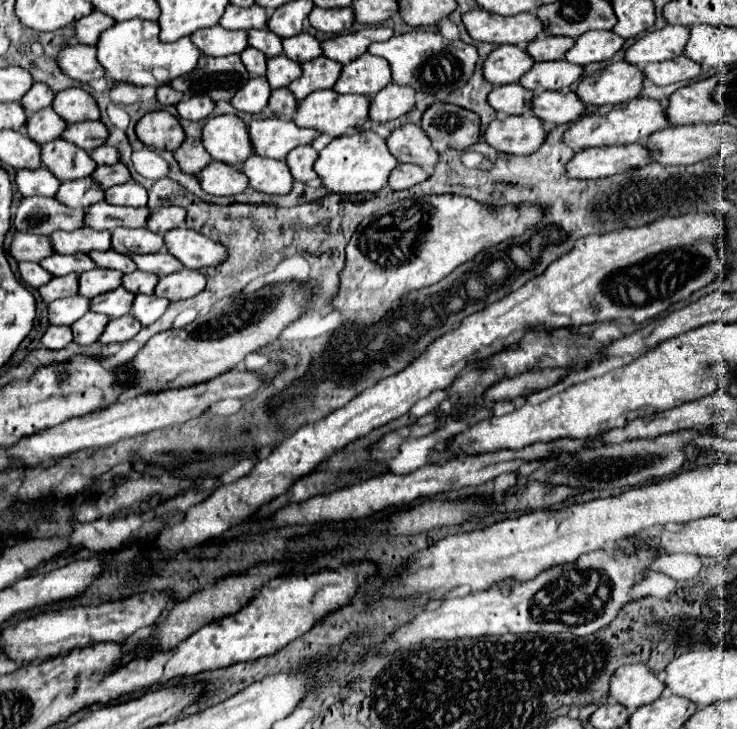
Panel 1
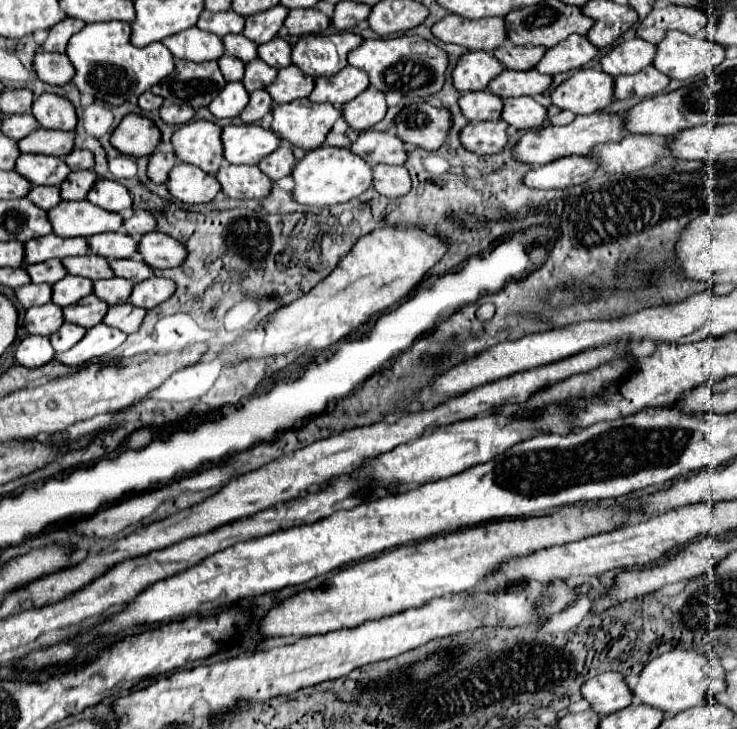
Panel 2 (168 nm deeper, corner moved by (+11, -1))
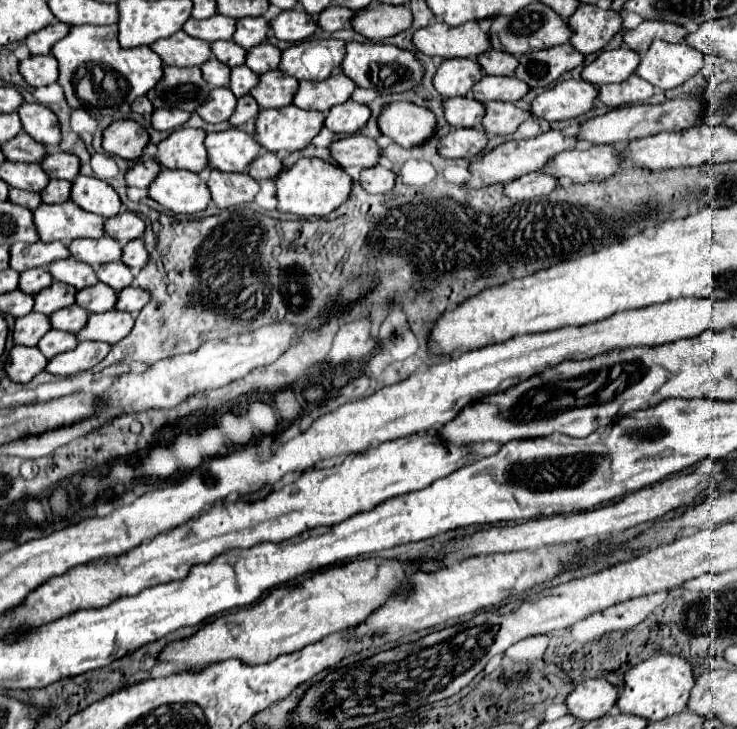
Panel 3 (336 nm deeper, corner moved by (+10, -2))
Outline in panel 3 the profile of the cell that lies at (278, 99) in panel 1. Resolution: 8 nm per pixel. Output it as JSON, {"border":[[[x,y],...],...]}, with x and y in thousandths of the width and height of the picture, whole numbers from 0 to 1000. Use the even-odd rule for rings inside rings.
{"border":[[[331,130],[331,133],[323,136],[323,144],[320,144],[320,150],[318,150],[318,155],[315,155],[315,160],[312,160],[309,166],[312,166],[318,174],[326,174],[326,171],[331,171],[336,163],[347,163],[350,152],[353,152],[350,141],[347,141],[339,130]]]}

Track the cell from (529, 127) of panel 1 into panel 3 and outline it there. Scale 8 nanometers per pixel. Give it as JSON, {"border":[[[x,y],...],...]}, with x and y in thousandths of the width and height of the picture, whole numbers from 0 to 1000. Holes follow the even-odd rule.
{"border":[[[619,174],[611,177],[594,196],[592,207],[602,218],[640,218],[643,213],[654,210],[662,196],[662,188],[654,177],[632,177]]]}

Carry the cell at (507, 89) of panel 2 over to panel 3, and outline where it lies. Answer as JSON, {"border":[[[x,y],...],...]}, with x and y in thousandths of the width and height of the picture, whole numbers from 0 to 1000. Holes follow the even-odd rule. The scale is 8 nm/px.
{"border":[[[657,103],[657,108],[651,108],[643,119],[640,119],[640,133],[651,141],[662,141],[662,139],[703,139],[706,133],[711,133],[716,128],[719,119],[714,119],[714,114],[708,114],[700,106],[668,106],[668,103]]]}

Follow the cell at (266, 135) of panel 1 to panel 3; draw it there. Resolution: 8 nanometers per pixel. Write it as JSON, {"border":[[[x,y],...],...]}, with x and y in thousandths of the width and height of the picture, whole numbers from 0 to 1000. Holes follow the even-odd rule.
{"border":[[[326,177],[282,182],[277,196],[282,207],[282,229],[309,237],[331,237],[355,204],[342,185],[334,185]]]}

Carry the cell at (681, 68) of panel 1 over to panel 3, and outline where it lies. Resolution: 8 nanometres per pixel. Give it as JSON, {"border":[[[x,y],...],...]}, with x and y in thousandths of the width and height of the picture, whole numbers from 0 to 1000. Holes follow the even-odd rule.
{"border":[[[858,103],[855,108],[844,114],[817,117],[811,119],[811,139],[828,150],[844,147],[844,144],[863,144],[887,130],[887,119],[868,108],[866,103]]]}

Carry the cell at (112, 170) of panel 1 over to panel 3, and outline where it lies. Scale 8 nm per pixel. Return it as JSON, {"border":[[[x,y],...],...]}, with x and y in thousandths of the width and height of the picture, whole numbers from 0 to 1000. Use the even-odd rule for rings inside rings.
{"border":[[[68,246],[62,259],[54,262],[57,278],[87,278],[95,273],[95,248],[81,248],[81,246]]]}

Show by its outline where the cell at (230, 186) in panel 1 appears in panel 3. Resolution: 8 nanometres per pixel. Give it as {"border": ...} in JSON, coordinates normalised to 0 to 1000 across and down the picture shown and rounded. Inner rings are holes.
{"border":[[[220,232],[204,251],[201,270],[239,295],[271,292],[285,278],[280,251],[261,235]]]}

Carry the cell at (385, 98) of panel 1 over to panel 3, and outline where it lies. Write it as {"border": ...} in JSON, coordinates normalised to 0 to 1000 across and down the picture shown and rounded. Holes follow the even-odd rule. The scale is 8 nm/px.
{"border":[[[472,136],[469,141],[453,144],[448,150],[448,155],[442,158],[440,171],[450,180],[450,182],[467,182],[467,185],[478,185],[483,180],[488,180],[497,166],[502,163],[502,150],[491,141],[483,141],[478,136]]]}

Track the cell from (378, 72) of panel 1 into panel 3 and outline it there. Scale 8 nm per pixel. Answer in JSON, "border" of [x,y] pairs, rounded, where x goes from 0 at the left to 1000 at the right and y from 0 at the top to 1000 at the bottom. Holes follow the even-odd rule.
{"border":[[[467,100],[448,103],[437,114],[407,114],[399,128],[396,141],[407,150],[429,150],[434,155],[445,155],[448,147],[467,141],[475,136],[483,117]]]}

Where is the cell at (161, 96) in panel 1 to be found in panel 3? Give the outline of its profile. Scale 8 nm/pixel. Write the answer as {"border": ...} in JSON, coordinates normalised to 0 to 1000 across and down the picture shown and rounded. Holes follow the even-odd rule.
{"border":[[[187,133],[187,136],[176,144],[176,150],[179,150],[182,155],[187,155],[187,158],[195,158],[195,160],[204,160],[206,152],[209,152],[206,141],[204,141],[198,133]]]}

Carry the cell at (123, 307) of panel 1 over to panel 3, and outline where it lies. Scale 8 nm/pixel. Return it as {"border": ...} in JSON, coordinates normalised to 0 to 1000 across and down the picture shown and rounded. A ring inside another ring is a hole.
{"border":[[[98,418],[98,421],[90,421],[90,424],[73,427],[68,432],[68,446],[73,451],[81,451],[81,454],[106,457],[117,446],[117,438],[119,438],[117,424],[111,424],[106,418]]]}

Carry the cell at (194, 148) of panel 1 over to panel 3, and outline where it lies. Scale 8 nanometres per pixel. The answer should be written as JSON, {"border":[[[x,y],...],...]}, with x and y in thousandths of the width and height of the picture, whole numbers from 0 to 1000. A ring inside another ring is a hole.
{"border":[[[209,218],[201,221],[185,221],[182,229],[176,229],[171,235],[171,254],[182,254],[182,257],[193,257],[201,259],[204,251],[209,248],[209,243],[217,237],[217,226]]]}

